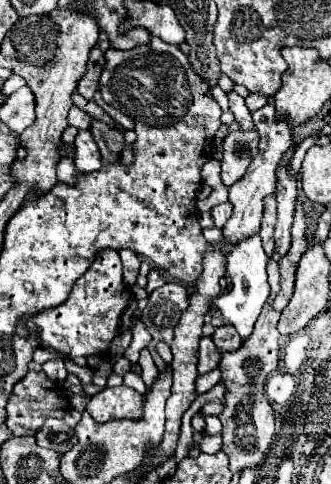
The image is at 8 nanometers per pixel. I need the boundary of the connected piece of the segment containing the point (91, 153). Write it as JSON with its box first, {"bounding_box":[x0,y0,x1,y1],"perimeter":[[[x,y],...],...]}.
{"bounding_box":[74,129,102,171],"perimeter":[[[86,129],[78,131],[74,145],[76,145],[76,167],[80,171],[96,171],[102,167],[100,153],[98,153],[98,147],[94,145],[90,131]]]}

